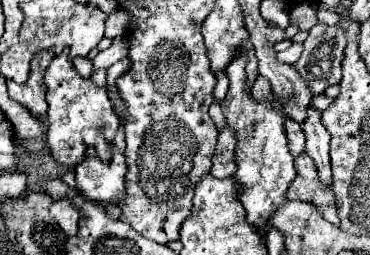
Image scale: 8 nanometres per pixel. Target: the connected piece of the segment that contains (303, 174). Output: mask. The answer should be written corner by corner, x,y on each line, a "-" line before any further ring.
302,152
296,158
296,178
288,188
286,198
296,198
296,200
308,200
316,206
336,206
336,196
330,186
322,186
322,180
318,176
318,168
314,160

